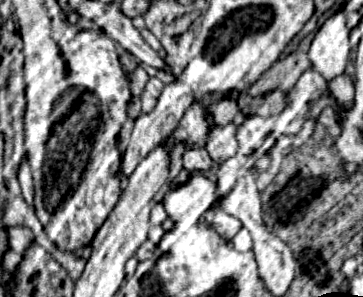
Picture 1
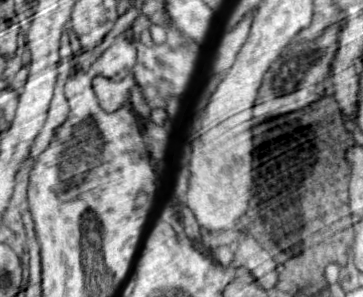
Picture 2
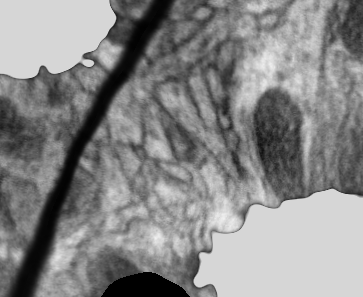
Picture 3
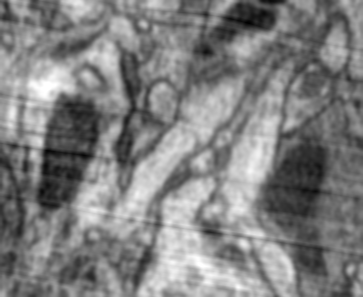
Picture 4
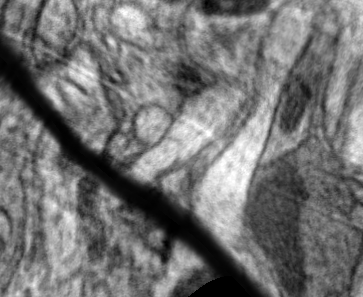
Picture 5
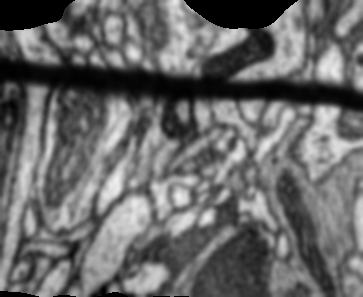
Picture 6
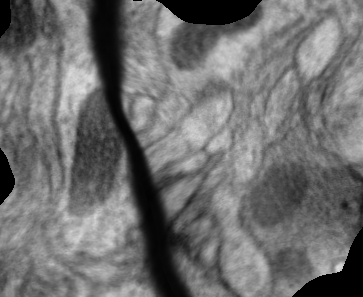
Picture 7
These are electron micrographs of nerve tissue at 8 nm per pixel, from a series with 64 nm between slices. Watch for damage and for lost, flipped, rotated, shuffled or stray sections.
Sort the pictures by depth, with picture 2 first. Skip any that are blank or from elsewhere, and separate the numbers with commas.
2, 5, 4, 7, 1, 3, 6

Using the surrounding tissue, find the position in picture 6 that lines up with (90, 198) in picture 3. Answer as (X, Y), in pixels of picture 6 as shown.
(266, 176)

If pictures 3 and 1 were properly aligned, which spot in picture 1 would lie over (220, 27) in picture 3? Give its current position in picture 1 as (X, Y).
(126, 37)

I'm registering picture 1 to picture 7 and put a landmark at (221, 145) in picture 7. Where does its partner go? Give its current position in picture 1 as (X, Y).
(224, 148)

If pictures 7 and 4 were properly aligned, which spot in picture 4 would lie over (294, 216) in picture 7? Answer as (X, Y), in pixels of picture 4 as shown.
(308, 215)

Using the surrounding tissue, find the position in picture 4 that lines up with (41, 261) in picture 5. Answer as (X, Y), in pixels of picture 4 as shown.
(9, 276)

